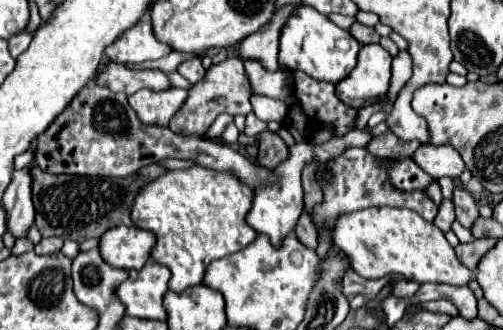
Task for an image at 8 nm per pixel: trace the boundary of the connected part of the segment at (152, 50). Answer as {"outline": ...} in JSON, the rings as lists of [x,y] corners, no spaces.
{"outline":[[[144,16],[138,26],[124,30],[110,46],[106,46],[104,53],[118,64],[142,64],[146,60],[158,60],[172,52],[170,46],[156,40],[152,34],[150,18]]]}

